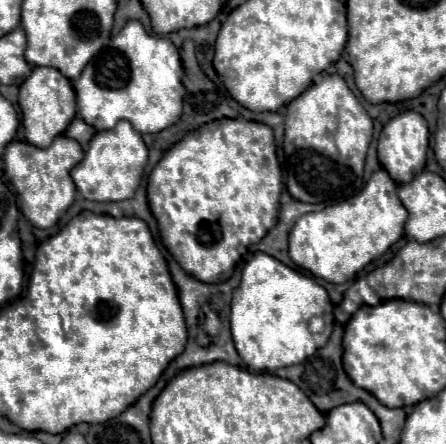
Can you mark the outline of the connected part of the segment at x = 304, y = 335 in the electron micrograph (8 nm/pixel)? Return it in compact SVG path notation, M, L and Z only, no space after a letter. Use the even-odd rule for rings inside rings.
M256 252L244 266L240 286L234 290L232 298L230 328L234 346L250 370L274 372L284 366L300 364L328 342L332 324L332 302L328 292L314 278L288 268L264 252ZM314 316L326 322L322 334L308 330L308 320Z

